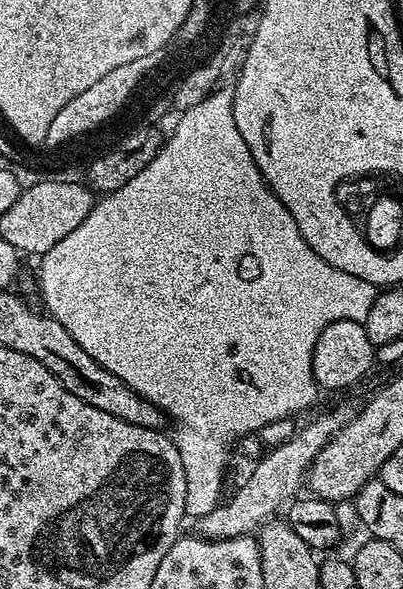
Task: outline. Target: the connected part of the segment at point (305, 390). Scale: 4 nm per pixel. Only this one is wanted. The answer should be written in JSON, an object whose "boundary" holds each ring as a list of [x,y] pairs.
{"boundary":[[[220,86],[215,92],[203,98],[196,106],[179,113],[180,121],[172,133],[167,133],[165,142],[158,154],[126,186],[101,195],[96,205],[86,214],[86,219],[77,226],[58,246],[50,246],[50,250],[39,257],[40,292],[44,295],[43,307],[66,330],[70,330],[70,338],[94,358],[110,374],[118,374],[130,390],[134,390],[146,398],[154,406],[164,411],[169,421],[177,420],[184,428],[189,428],[196,435],[196,440],[204,444],[204,452],[182,451],[182,470],[186,470],[186,506],[185,517],[195,518],[202,514],[210,514],[216,505],[221,503],[220,491],[224,488],[224,471],[228,468],[228,451],[242,436],[259,433],[267,423],[275,422],[304,412],[316,400],[318,385],[312,377],[312,359],[314,346],[318,346],[318,334],[330,326],[330,322],[343,320],[364,321],[370,314],[370,306],[374,306],[377,285],[366,282],[366,278],[357,278],[355,274],[346,274],[346,270],[338,270],[338,266],[330,266],[326,258],[318,258],[302,238],[302,230],[298,230],[298,222],[290,215],[290,210],[282,206],[282,202],[270,190],[270,186],[262,178],[254,158],[250,154],[250,146],[242,134],[238,134],[238,125],[234,123],[234,106],[232,105],[232,88]]]}

